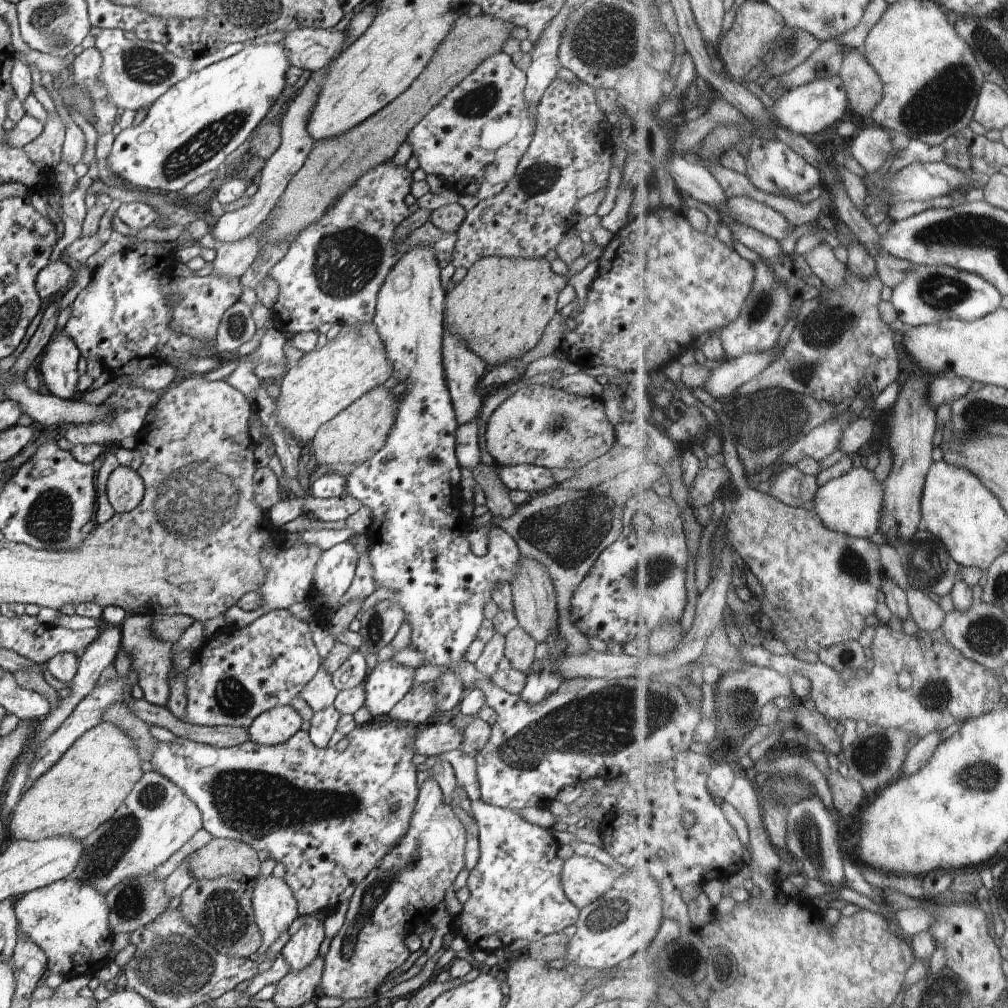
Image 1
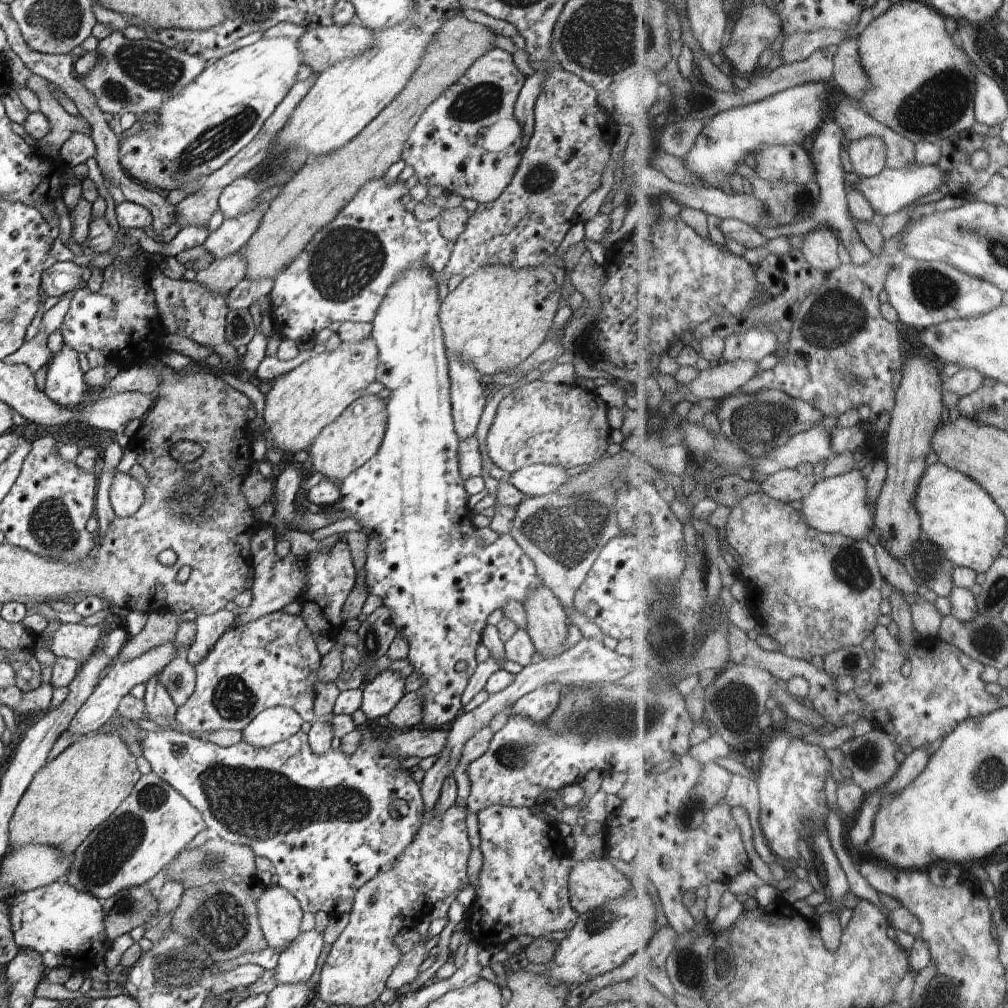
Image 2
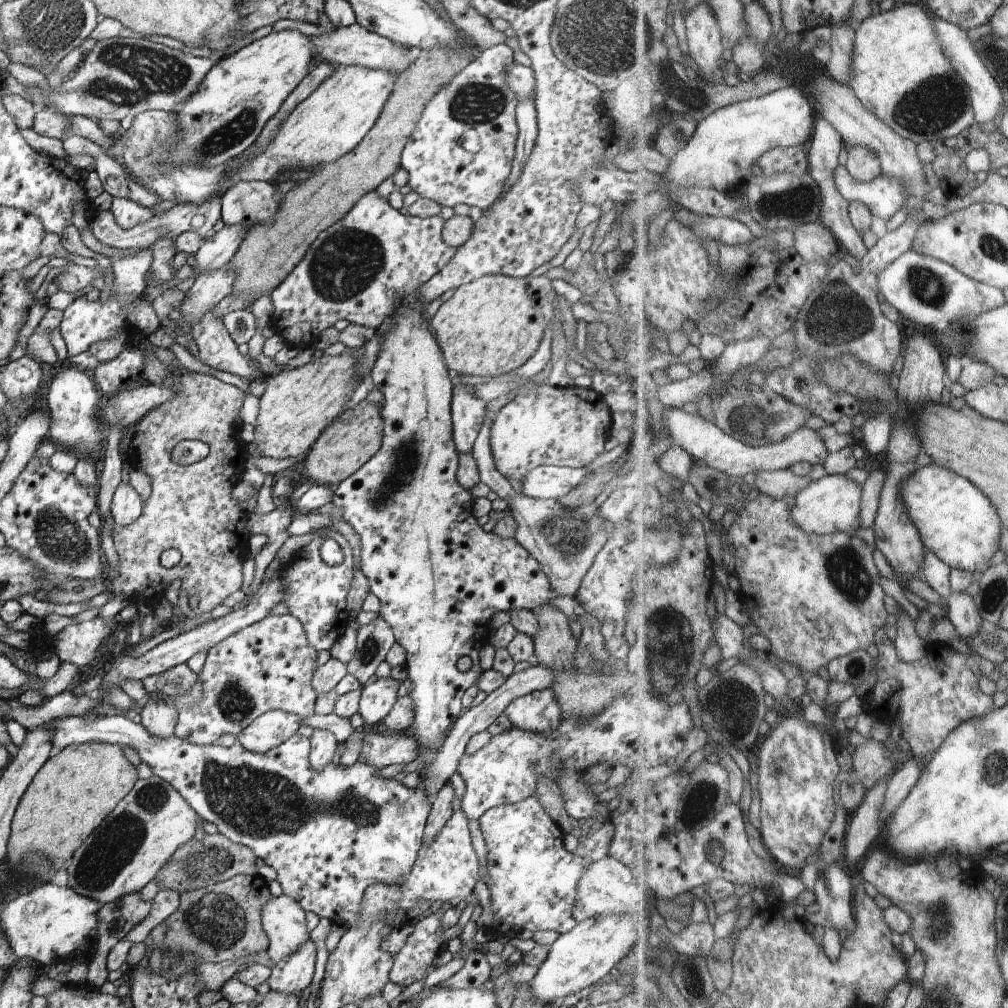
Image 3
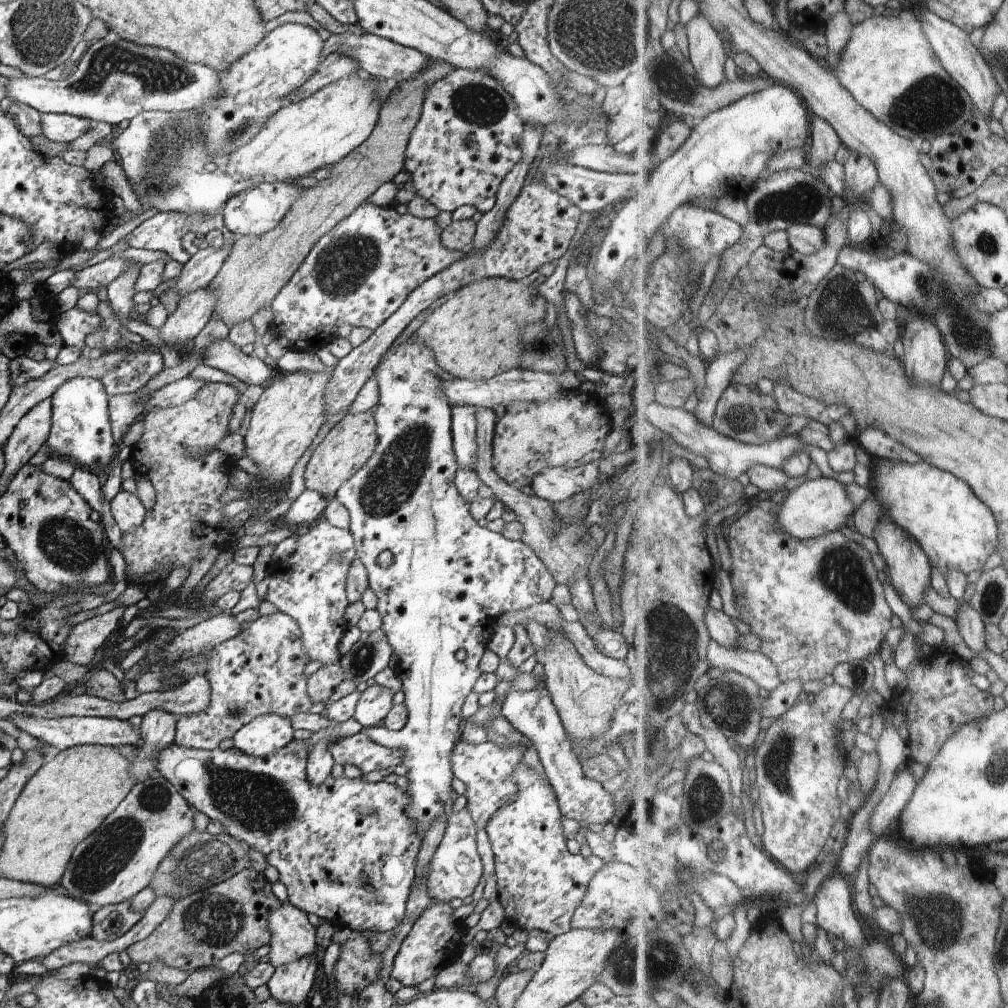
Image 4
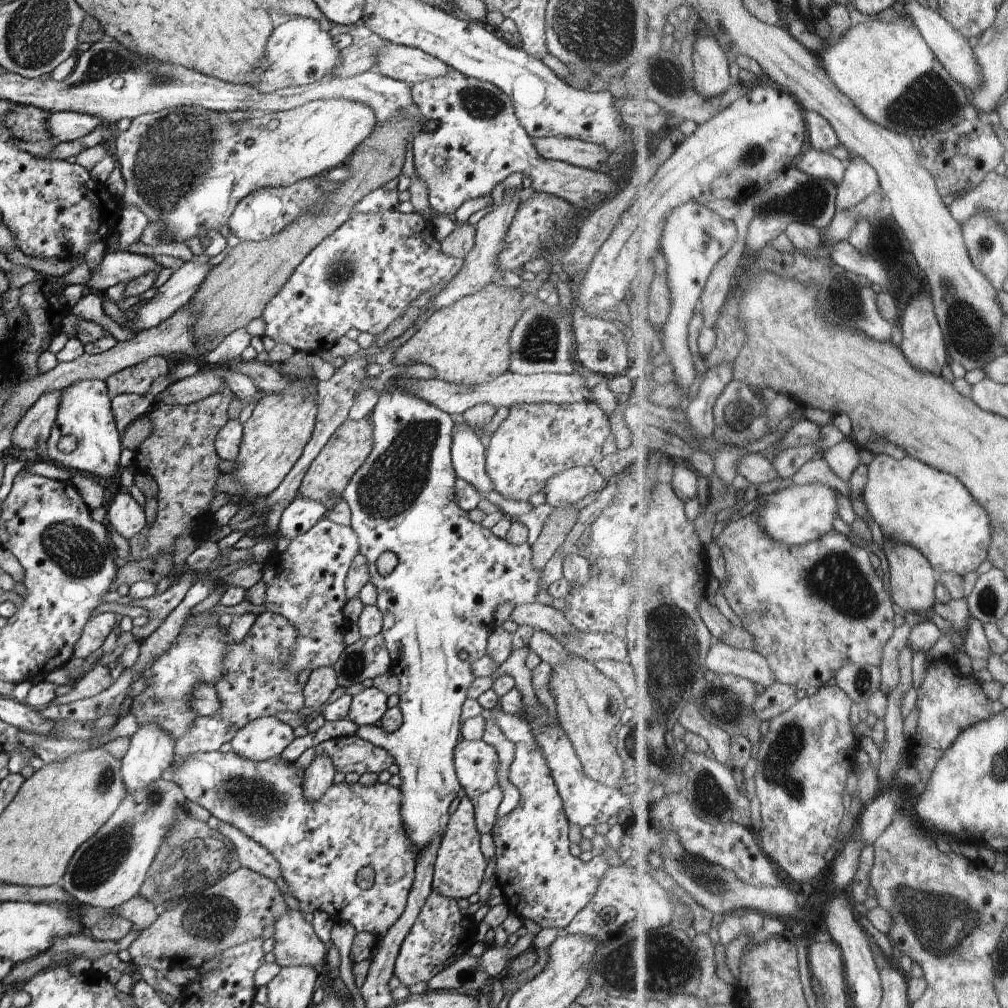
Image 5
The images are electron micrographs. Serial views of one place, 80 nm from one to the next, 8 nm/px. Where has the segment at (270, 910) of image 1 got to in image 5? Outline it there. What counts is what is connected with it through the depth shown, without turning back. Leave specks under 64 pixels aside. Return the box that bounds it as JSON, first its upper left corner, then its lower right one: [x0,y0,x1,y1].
[273,911,328,970]

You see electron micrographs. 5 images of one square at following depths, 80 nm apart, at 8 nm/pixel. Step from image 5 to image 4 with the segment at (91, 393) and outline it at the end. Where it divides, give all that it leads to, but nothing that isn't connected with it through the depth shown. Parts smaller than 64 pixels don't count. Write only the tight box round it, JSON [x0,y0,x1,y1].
[47,377,119,470]

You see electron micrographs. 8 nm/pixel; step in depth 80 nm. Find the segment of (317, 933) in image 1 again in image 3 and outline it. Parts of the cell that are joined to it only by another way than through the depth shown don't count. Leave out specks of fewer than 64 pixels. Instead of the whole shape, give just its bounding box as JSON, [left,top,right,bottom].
[267,940,316,996]

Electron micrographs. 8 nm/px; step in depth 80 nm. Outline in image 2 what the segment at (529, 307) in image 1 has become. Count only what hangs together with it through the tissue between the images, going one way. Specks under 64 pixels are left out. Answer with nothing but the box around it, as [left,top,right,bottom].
[438,264,567,374]

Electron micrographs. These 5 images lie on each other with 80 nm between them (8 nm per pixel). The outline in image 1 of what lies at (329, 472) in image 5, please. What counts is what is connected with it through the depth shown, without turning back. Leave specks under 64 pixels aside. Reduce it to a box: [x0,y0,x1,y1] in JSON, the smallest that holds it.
[308,385,401,470]

